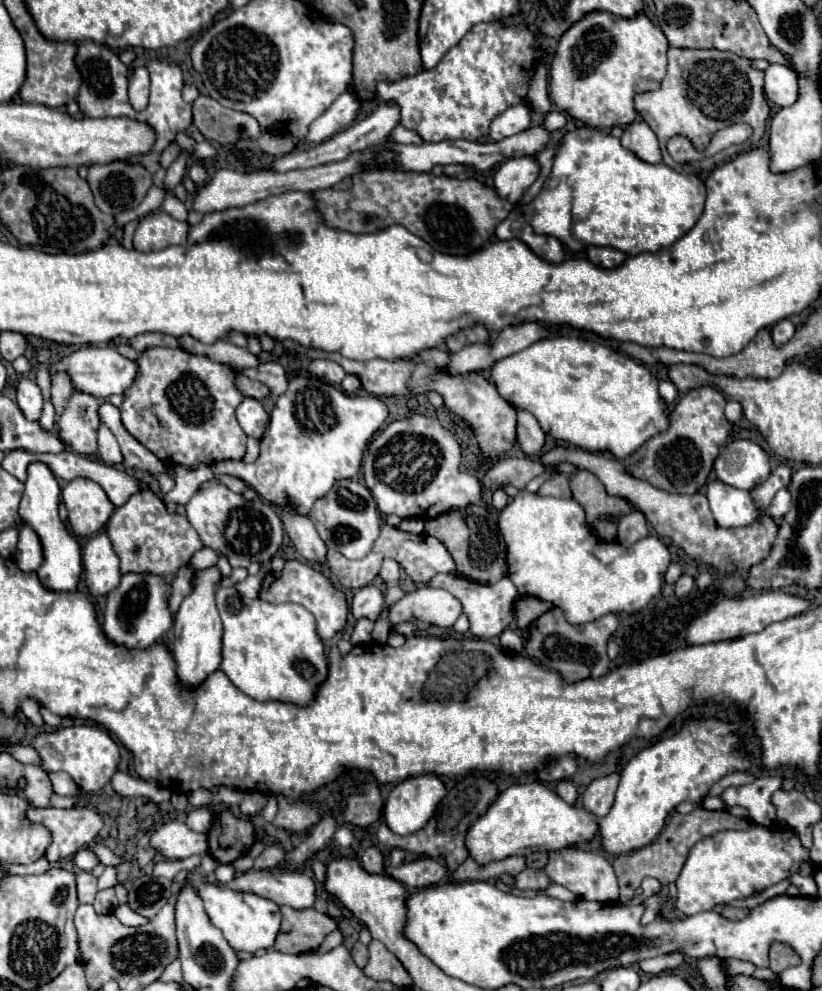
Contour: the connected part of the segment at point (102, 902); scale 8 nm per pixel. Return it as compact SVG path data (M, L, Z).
M113 887L99 891L97 897L95 897L95 903L93 903L93 907L95 907L95 911L97 911L99 915L111 913L117 905L119 905L119 901L117 901L117 895L115 895L115 889L113 889Z

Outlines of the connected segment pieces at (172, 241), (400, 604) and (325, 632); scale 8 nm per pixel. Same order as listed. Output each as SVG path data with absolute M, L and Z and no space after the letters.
M157 211L139 221L133 237L133 247L137 251L161 251L165 247L185 243L187 231L187 223L173 219L165 211Z
M421 587L415 593L407 593L391 607L389 623L397 625L409 621L411 617L417 617L437 627L451 627L461 613L461 603L449 591Z
M287 561L283 571L279 571L279 575L271 583L263 585L259 597L269 603L299 603L309 609L317 619L317 633L321 635L321 639L331 639L347 623L349 605L345 601L343 591L339 591L321 571L301 561Z

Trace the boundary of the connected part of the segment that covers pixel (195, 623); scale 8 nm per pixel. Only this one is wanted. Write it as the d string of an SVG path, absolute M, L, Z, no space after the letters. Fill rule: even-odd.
M217 567L205 569L195 573L193 581L193 593L185 597L181 603L175 625L173 625L173 659L175 659L175 669L177 669L177 679L179 683L187 689L193 691L199 687L211 673L215 673L221 667L221 619L215 607L215 587L221 579L221 573Z

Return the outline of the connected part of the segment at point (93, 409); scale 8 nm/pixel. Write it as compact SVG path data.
M73 389L69 403L59 417L59 437L79 455L97 455L97 429L101 423L97 415L99 405L101 401L97 397Z

